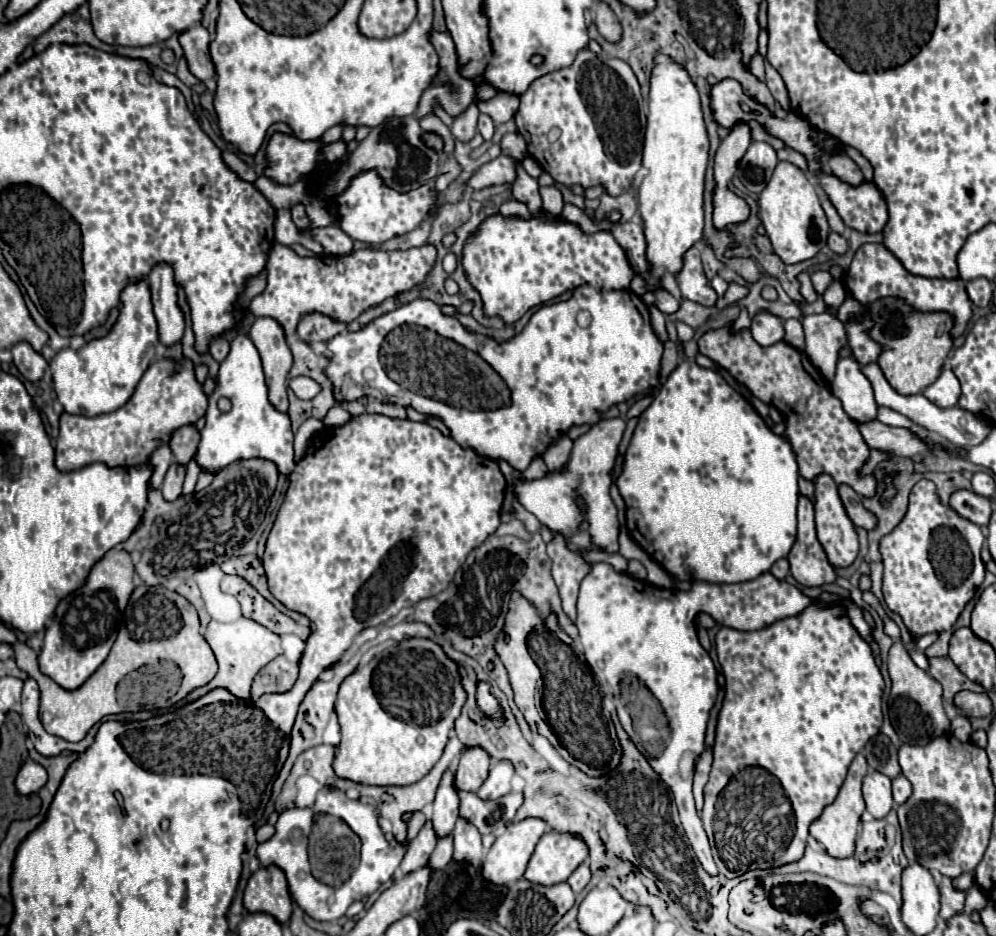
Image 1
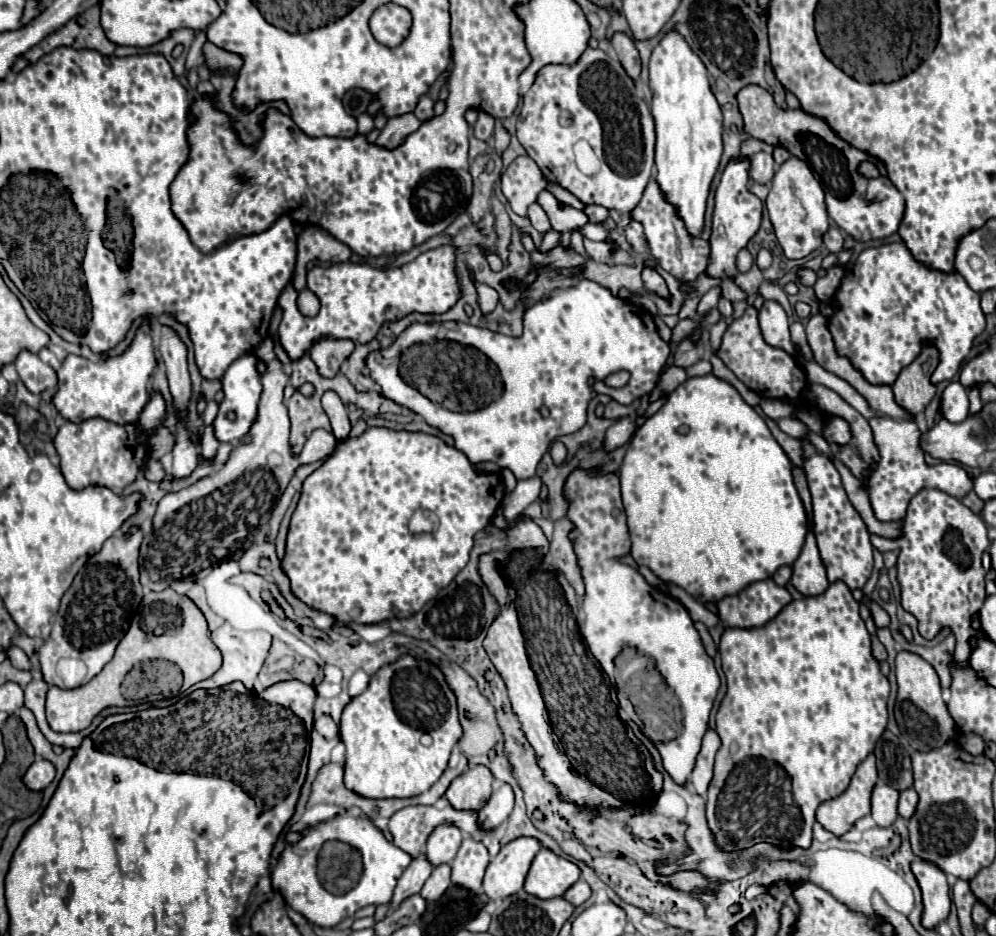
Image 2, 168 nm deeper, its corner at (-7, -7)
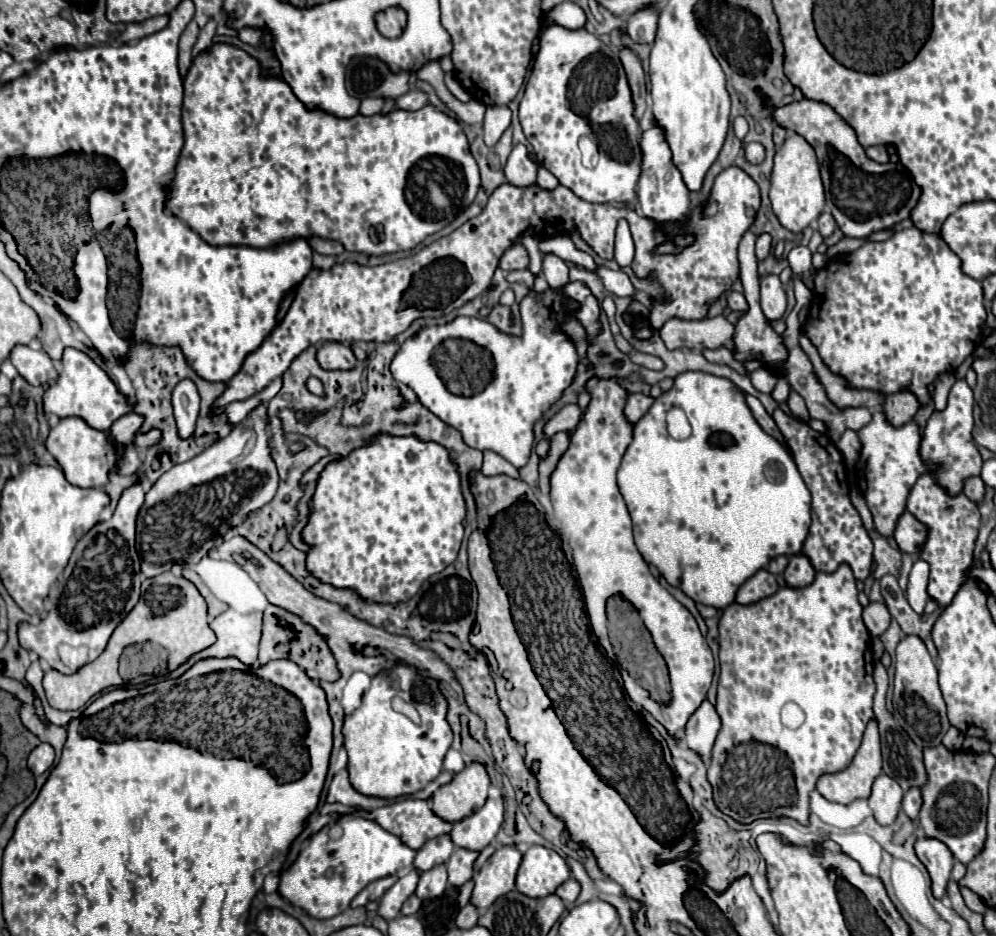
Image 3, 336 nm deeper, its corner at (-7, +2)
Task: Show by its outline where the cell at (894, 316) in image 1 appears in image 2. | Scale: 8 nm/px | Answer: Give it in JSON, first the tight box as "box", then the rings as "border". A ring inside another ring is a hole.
{"box":[893,346,937,416],"border":[[[925,346],[921,356],[915,362],[911,362],[911,366],[901,370],[897,382],[893,384],[895,402],[911,416],[925,412],[927,404],[933,400],[937,392],[937,388],[929,382],[929,376],[933,374],[935,366],[937,366],[937,350],[933,346]]]}

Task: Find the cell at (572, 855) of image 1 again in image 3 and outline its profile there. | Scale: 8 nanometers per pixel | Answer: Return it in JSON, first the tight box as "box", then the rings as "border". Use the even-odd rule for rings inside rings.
{"box":[515,845,571,897],"border":[[[533,845],[523,855],[515,885],[527,897],[547,897],[569,877],[571,869],[559,853],[541,845]]]}

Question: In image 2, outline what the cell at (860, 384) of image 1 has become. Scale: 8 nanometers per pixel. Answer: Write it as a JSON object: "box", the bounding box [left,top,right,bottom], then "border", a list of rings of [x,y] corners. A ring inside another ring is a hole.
{"box":[867,416,973,522],"border":[[[877,416],[869,418],[869,426],[873,430],[873,438],[879,448],[879,462],[867,478],[867,494],[877,520],[883,522],[903,520],[909,500],[923,488],[939,488],[959,500],[967,496],[967,492],[973,488],[973,480],[971,478],[967,480],[965,468],[953,462],[941,462],[937,466],[925,464],[925,456],[921,450],[921,430],[917,422],[913,420],[901,422],[887,416]]]}

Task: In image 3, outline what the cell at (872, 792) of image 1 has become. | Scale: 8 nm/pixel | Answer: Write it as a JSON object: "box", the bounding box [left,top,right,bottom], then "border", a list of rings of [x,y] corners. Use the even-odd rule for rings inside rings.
{"box":[869,775,903,825],"border":[[[879,775],[873,783],[873,793],[869,797],[869,807],[875,813],[875,819],[881,825],[889,825],[895,821],[899,809],[901,809],[901,797],[903,797],[903,789],[897,785],[897,781],[893,781],[887,775]]]}

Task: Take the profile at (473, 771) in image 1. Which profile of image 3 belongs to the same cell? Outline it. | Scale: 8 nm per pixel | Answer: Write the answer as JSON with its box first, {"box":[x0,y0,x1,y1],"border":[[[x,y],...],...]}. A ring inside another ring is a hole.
{"box":[431,763,489,821],"border":[[[469,763],[447,785],[441,785],[431,797],[431,809],[445,821],[459,821],[477,811],[489,789],[489,775],[483,765]]]}

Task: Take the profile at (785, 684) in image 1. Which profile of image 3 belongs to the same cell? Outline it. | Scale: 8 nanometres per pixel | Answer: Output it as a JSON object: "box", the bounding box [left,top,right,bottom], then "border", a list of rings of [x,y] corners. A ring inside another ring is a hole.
{"box":[707,565,873,825],"border":[[[841,565],[835,573],[817,573],[811,585],[801,589],[783,587],[753,605],[731,603],[723,609],[719,621],[719,645],[721,675],[715,707],[723,727],[717,735],[707,769],[707,779],[713,785],[713,801],[721,813],[743,825],[769,817],[791,817],[807,825],[809,793],[815,789],[817,779],[849,767],[861,745],[865,727],[873,719],[873,655],[869,631],[861,619],[861,603],[857,599],[851,567]],[[789,701],[805,711],[805,721],[797,729],[789,729],[781,723],[781,707]],[[761,745],[785,753],[791,759],[791,767],[773,767],[771,751],[759,749]]]}

